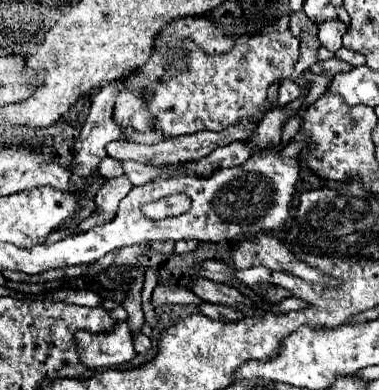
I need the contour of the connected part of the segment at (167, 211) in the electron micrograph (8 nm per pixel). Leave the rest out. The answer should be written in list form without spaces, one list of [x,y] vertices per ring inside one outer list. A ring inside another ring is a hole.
[[[176,193],[176,195],[170,195],[170,197],[158,199],[154,203],[146,203],[142,207],[142,213],[144,213],[144,217],[158,221],[158,219],[182,215],[190,209],[190,205],[192,205],[192,199],[186,193]]]

